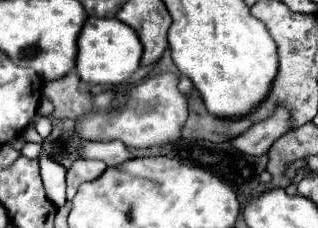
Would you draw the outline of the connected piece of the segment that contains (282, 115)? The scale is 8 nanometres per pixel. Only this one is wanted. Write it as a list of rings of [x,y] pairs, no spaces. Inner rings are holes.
[[[277,106],[271,118],[253,124],[247,132],[237,136],[233,142],[235,148],[239,148],[241,152],[249,152],[251,156],[261,156],[267,154],[273,142],[285,132],[289,132],[289,128],[291,128],[291,112],[283,106]]]

